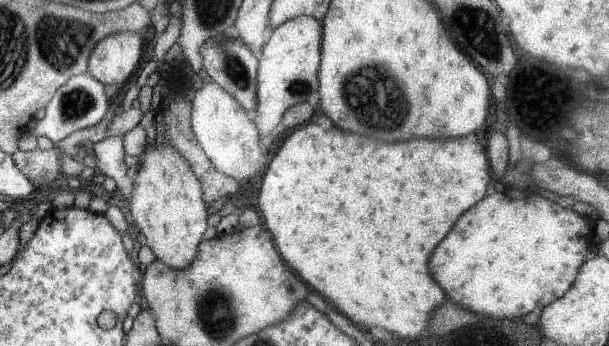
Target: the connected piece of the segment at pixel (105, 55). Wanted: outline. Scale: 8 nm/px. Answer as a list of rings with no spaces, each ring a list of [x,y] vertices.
[[[116,33],[103,38],[93,48],[86,71],[101,85],[120,87],[135,70],[141,56],[139,33]]]

